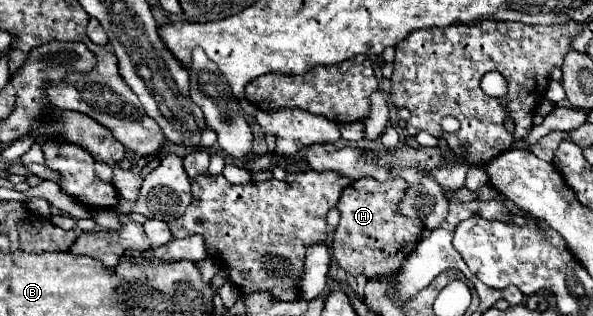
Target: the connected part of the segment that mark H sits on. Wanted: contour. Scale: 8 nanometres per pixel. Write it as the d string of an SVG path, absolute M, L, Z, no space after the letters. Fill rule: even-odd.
M359 178L345 188L337 204L341 220L331 244L331 252L345 272L353 276L363 274L367 278L395 274L409 252L417 246L419 234L423 232L421 220L397 216L395 210L401 196L405 196L405 188L407 182L403 178L387 178L385 182L375 178Z

